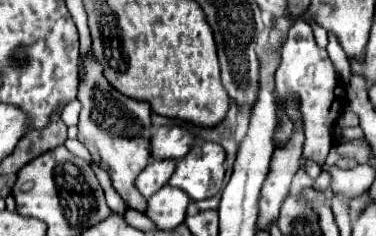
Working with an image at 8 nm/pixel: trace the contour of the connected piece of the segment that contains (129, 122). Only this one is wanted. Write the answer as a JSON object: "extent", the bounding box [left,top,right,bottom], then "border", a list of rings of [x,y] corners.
{"extent":[78,49,152,211],"border":[[[92,49],[80,59],[78,75],[80,75],[78,101],[82,103],[80,123],[78,123],[78,141],[90,151],[92,159],[110,173],[112,185],[118,191],[118,195],[134,209],[144,211],[146,199],[136,191],[134,179],[150,163],[148,143],[152,135],[150,131],[152,109],[148,103],[124,97],[118,89],[114,89],[104,77],[104,67],[100,65],[100,61],[96,61]]]}

